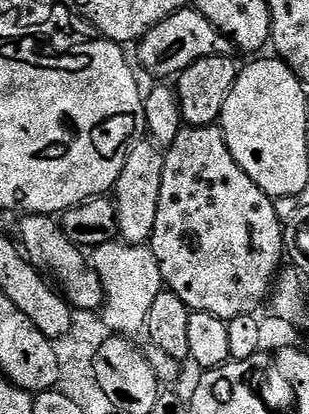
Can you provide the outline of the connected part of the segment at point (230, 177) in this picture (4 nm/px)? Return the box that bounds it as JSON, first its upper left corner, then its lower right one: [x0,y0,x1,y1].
[148,125,284,320]

